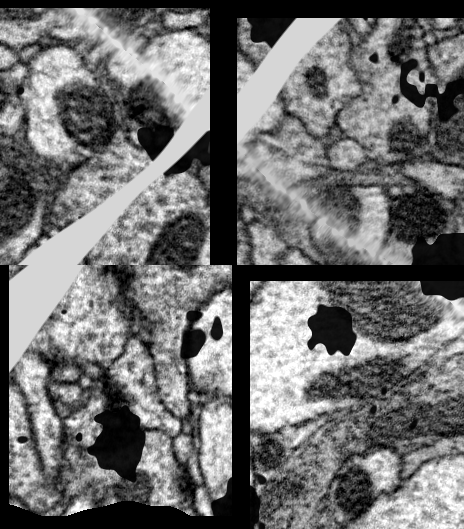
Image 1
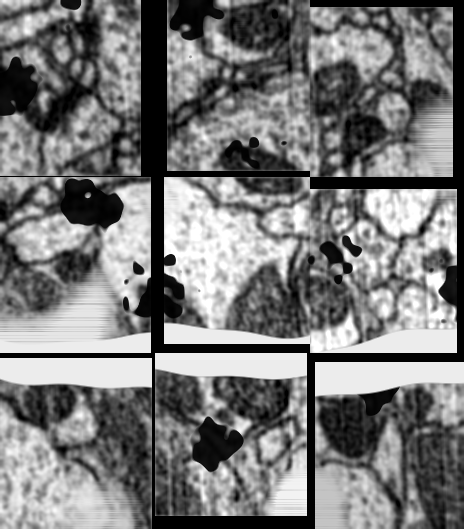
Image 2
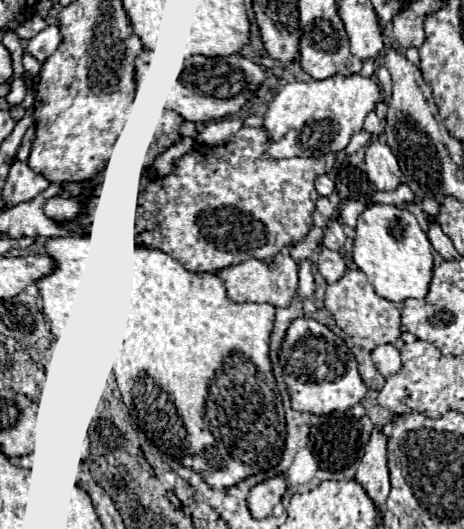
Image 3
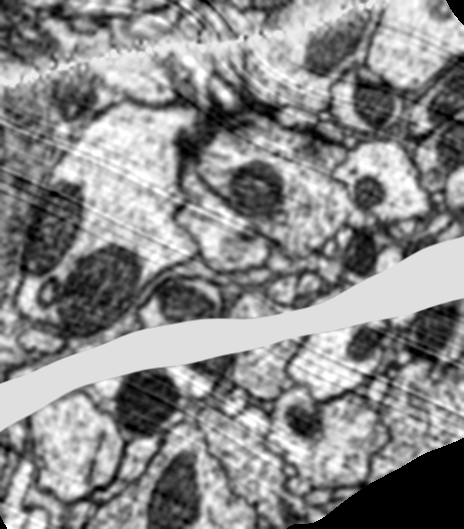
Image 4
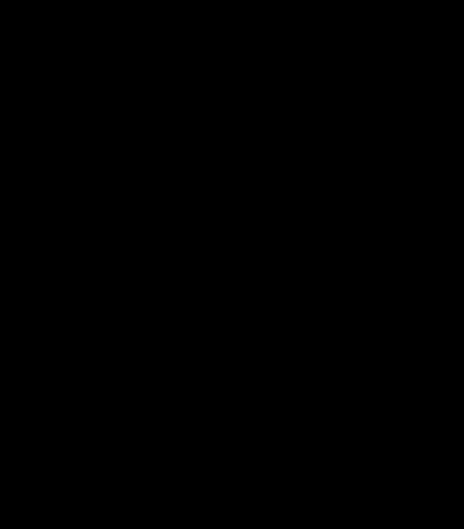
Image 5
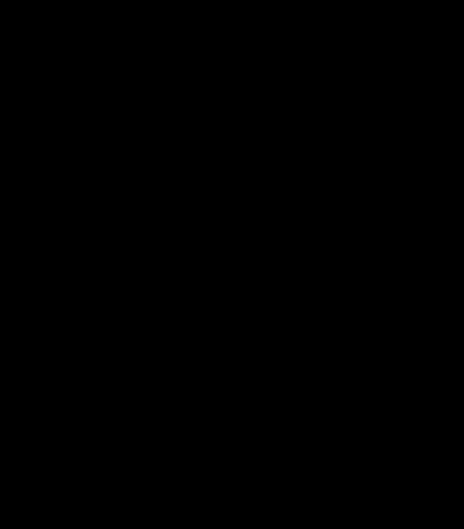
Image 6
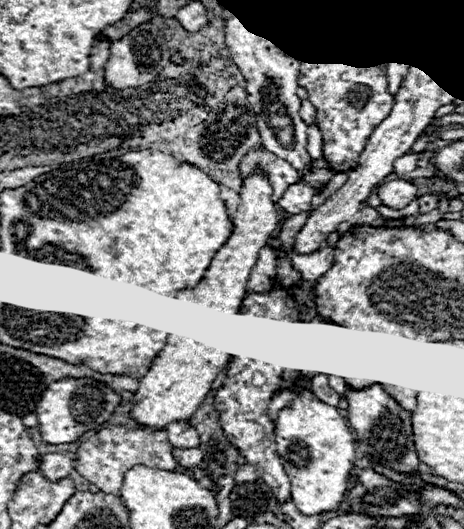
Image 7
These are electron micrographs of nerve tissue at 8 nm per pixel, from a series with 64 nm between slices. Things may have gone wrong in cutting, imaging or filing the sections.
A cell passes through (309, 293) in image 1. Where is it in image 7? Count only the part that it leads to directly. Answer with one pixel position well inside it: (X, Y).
(161, 221)

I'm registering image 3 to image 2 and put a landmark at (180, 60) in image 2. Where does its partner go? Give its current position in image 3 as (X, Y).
(103, 112)

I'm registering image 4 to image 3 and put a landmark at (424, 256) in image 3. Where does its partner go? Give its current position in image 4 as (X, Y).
(356, 378)

